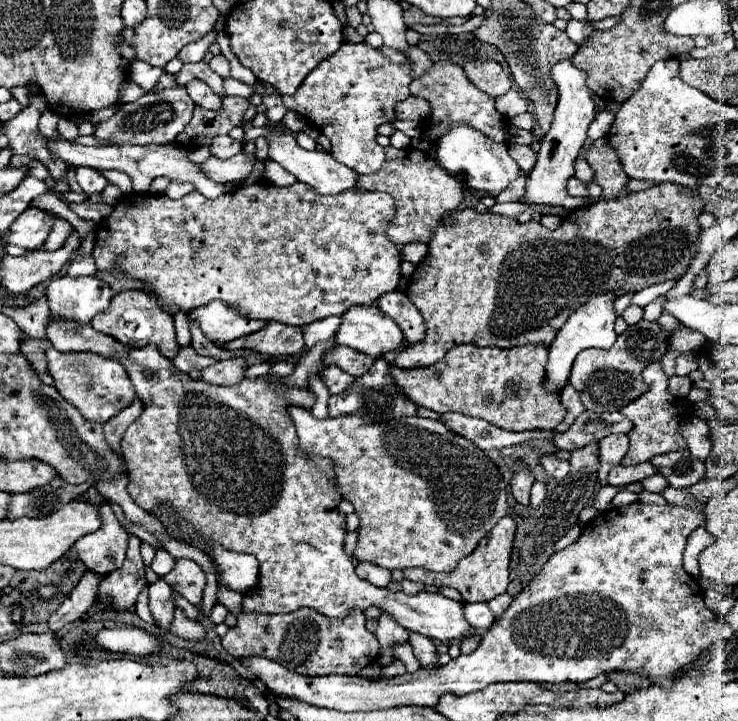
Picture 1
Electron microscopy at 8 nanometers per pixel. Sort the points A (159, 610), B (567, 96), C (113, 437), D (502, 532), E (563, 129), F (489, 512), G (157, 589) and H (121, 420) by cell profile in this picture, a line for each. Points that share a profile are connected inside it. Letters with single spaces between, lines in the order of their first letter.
A G
B E
C H
D
F

